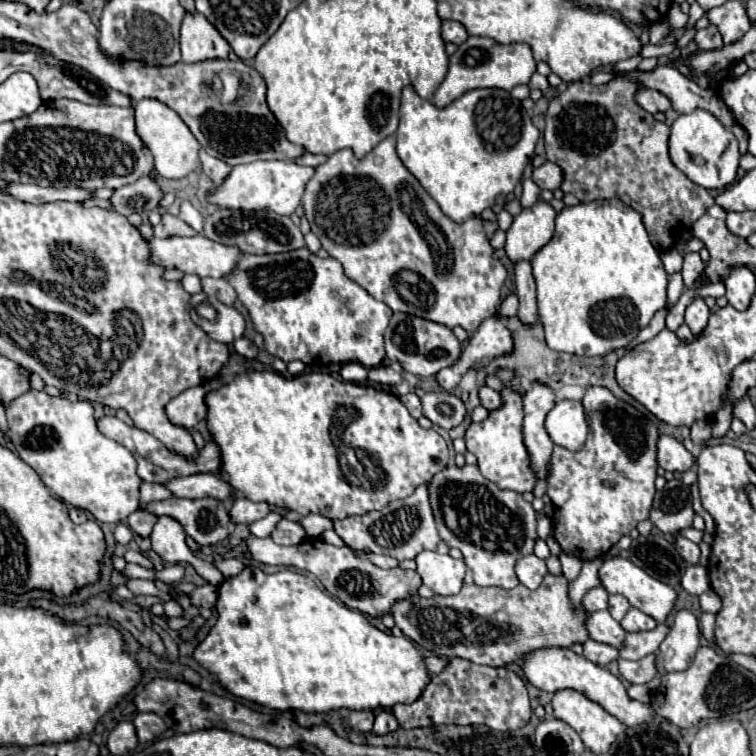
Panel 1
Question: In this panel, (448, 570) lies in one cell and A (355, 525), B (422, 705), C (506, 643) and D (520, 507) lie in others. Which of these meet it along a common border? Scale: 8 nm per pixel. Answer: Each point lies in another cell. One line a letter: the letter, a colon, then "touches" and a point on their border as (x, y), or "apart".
A: touches (423, 550)
B: apart
C: touches (450, 594)
D: touches (466, 570)

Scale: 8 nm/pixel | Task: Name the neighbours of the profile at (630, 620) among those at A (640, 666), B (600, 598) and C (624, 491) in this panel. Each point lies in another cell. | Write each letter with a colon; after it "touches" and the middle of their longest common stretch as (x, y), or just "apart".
A: apart
B: apart
C: apart

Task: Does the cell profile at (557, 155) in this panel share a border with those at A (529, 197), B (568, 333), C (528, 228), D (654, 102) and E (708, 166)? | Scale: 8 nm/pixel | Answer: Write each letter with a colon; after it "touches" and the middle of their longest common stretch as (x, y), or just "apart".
A: apart
B: touches (633, 209)
C: apart
D: touches (641, 105)
E: touches (681, 169)

